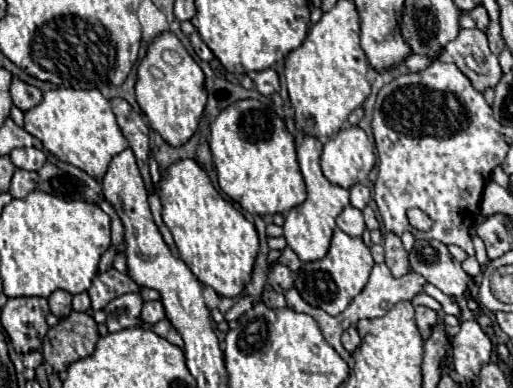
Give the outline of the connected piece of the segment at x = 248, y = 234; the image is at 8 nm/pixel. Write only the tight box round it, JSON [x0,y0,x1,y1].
[159,161,259,297]

